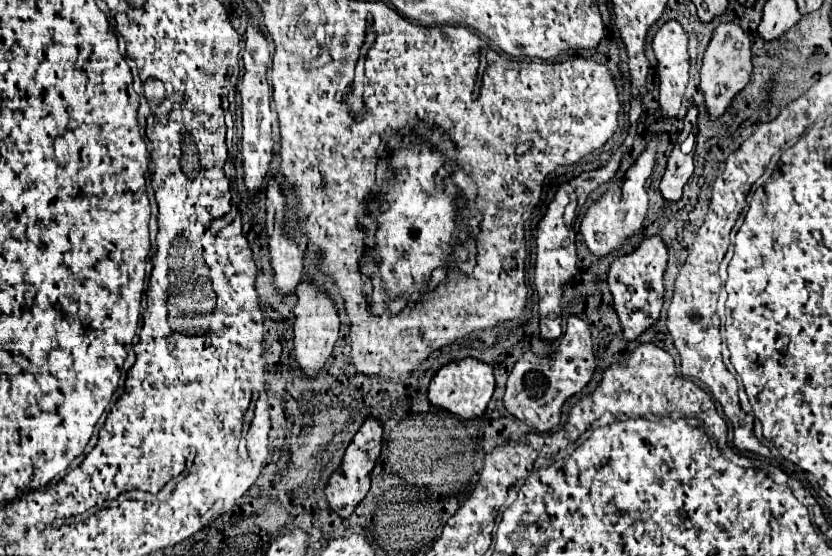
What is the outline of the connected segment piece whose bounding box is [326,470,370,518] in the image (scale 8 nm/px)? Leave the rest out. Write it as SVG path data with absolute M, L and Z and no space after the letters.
M336 470L330 476L330 482L326 486L326 496L328 496L330 508L336 514L340 514L342 518L348 518L354 512L356 504L364 498L362 492L368 494L368 490L370 490L370 478L368 478L368 482L364 480L364 484L356 486L356 482L350 480L350 478L346 478L342 474L342 470Z

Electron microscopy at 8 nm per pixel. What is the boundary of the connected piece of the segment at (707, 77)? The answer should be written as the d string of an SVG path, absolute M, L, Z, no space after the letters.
M724 22L712 32L712 40L704 52L702 68L700 68L700 88L704 90L704 100L708 114L712 118L718 118L728 108L730 100L748 84L752 74L752 62L750 62L750 38L740 28L738 22Z

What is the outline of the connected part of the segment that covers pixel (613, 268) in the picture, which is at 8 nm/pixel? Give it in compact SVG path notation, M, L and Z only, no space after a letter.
M650 234L640 240L640 244L638 244L638 248L634 248L634 252L614 258L614 262L610 264L608 286L614 296L614 310L620 316L620 324L622 324L626 340L638 338L660 316L662 296L664 296L662 274L666 268L666 258L668 258L666 242L662 240L660 234Z

